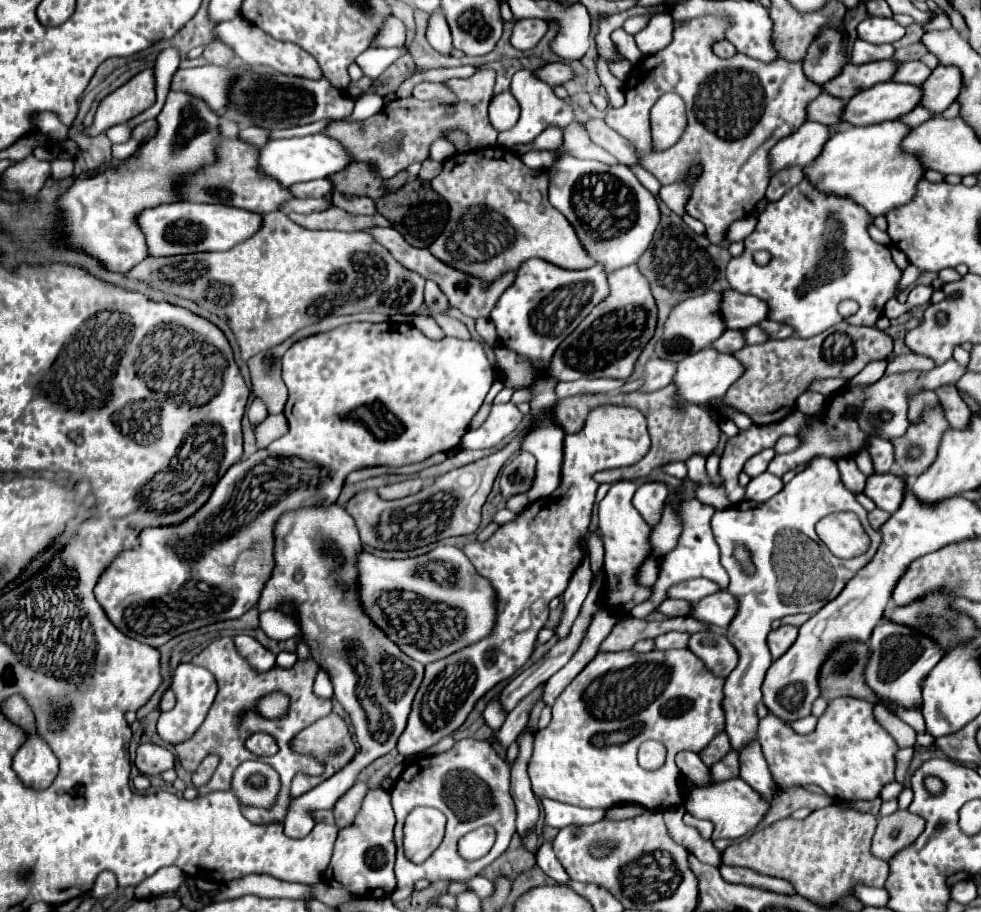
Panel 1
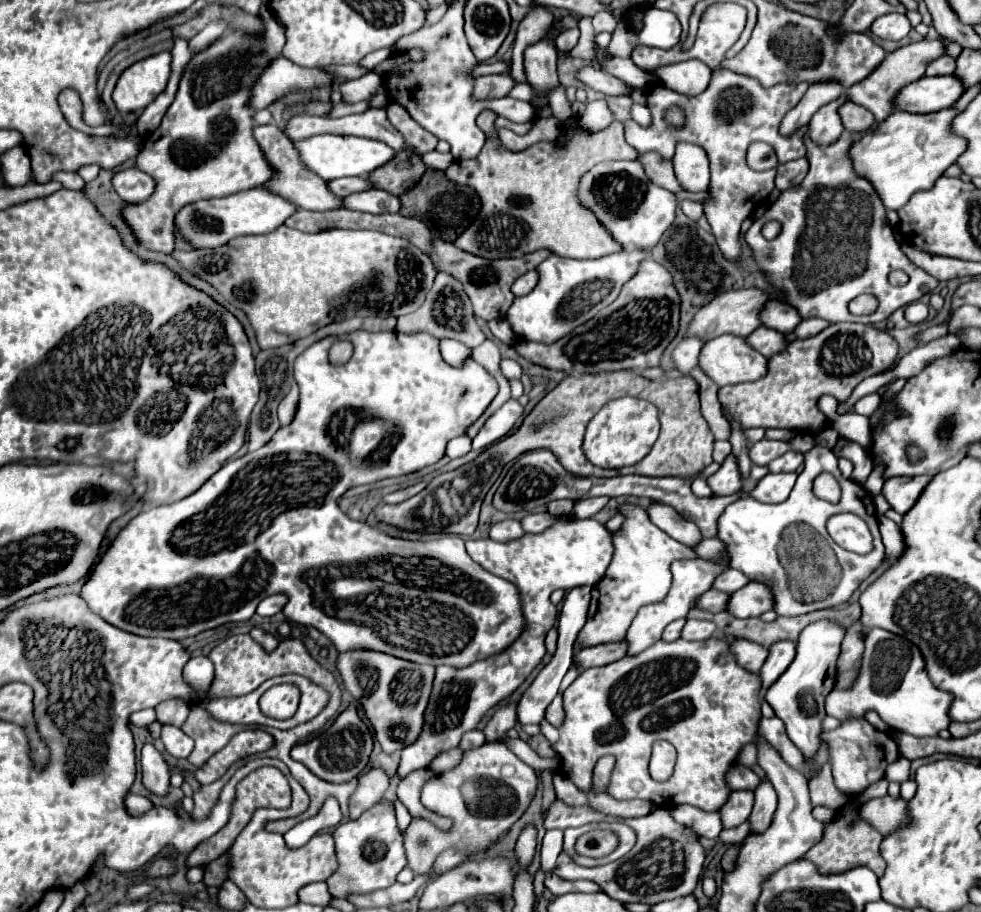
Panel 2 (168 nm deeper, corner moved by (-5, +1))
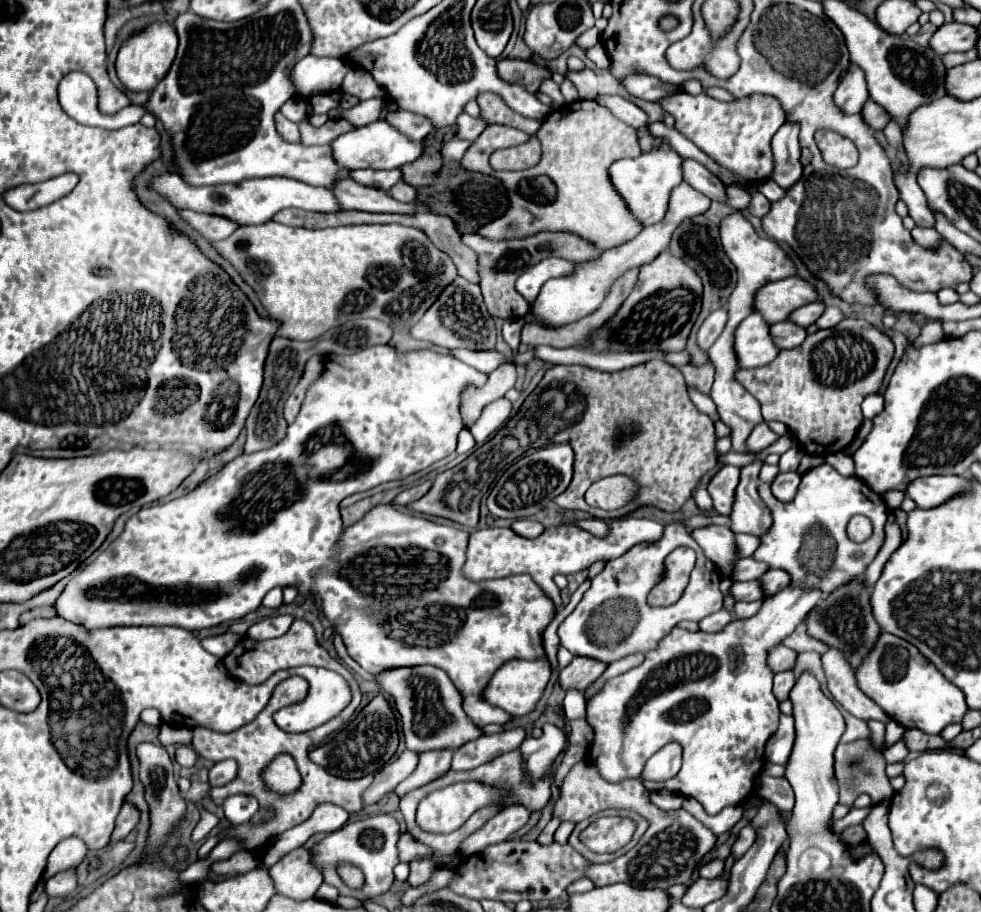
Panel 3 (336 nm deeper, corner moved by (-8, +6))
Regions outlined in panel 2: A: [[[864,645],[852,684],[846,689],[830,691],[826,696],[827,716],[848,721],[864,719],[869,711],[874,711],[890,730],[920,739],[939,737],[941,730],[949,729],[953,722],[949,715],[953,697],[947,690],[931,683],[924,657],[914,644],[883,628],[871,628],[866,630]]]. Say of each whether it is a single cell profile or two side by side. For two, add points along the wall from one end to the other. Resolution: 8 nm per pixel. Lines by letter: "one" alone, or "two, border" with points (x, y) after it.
A: one

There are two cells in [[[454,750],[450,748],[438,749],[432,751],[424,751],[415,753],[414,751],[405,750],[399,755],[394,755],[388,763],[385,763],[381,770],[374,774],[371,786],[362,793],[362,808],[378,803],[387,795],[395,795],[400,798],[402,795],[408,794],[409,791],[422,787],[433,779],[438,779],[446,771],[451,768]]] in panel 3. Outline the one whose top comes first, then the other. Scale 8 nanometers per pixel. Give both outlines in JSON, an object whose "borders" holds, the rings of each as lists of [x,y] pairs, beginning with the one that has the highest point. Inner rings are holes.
{"borders":[[[[450,748],[424,751],[418,753],[418,763],[415,770],[395,787],[393,795],[400,798],[409,791],[422,787],[433,779],[438,779],[451,768],[454,750]]],[[[405,750],[394,755],[381,770],[374,774],[371,786],[362,793],[362,808],[378,803],[387,795],[393,795],[395,787],[415,770],[418,763],[418,754]]]]}

